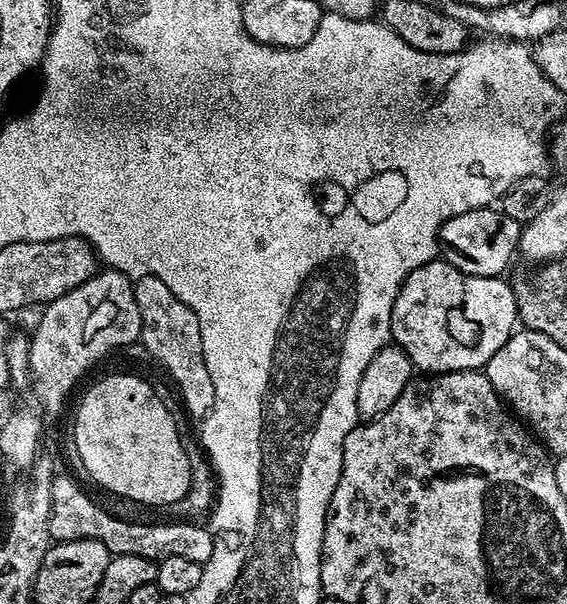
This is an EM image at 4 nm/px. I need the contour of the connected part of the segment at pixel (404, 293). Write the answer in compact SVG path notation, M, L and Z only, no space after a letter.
M432 261L413 269L401 285L391 310L391 339L394 346L409 357L412 368L423 373L446 373L449 371L477 371L486 368L489 357L505 345L505 341L516 330L516 288L506 283L506 278L490 275L477 277L466 275L453 265Z

